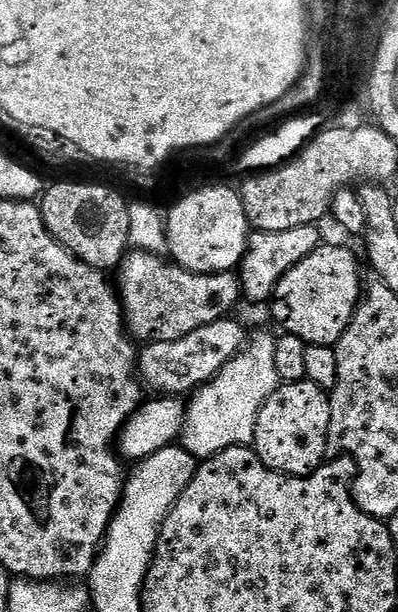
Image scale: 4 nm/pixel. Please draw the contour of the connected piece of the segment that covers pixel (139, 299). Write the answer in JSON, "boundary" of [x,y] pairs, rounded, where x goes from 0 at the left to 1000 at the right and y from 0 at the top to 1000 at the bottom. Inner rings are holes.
{"boundary":[[[327,408],[314,422],[304,425],[302,436],[289,443],[289,474],[304,492],[304,507],[314,516],[317,536],[337,556],[347,562],[362,564],[372,559],[397,560],[399,557],[450,557],[450,551],[470,551],[470,544],[490,544],[490,538],[510,538],[520,531],[530,531],[530,525],[550,525],[568,520],[578,513],[575,508],[593,498],[595,492],[608,490],[606,459],[585,443],[540,444],[525,448],[520,444],[475,444],[470,438],[460,438],[452,431],[427,426],[422,422],[402,417],[384,417],[379,412],[354,408]]]}

